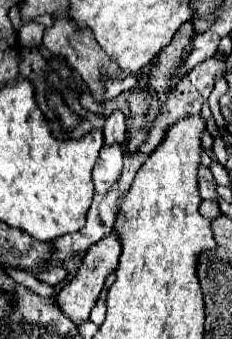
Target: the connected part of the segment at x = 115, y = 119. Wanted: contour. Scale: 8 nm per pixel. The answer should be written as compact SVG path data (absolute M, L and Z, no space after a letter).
M114 111L114 113L106 119L106 127L104 127L104 143L106 143L106 145L122 143L124 137L126 137L124 113L122 113L122 111Z

